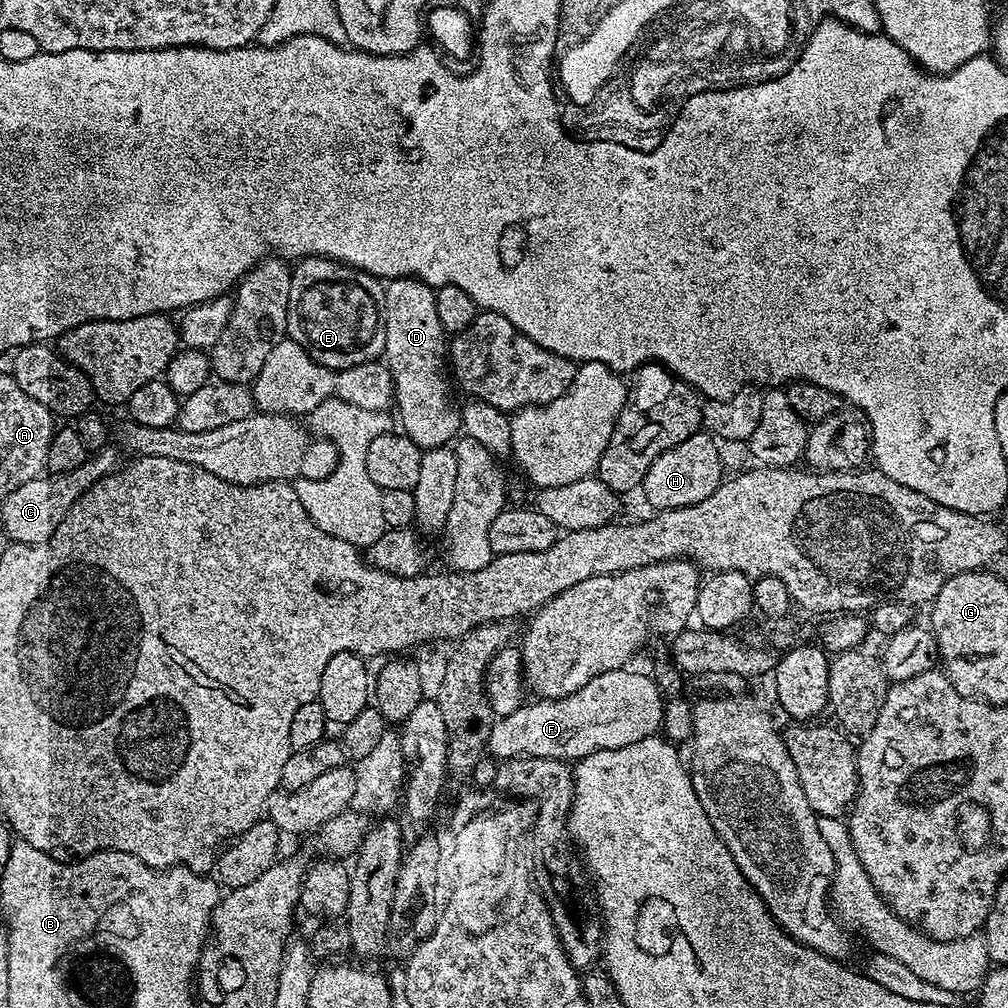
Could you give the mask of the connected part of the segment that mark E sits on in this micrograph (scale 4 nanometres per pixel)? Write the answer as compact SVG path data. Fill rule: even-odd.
M305 256L293 265L290 284L290 303L287 306L287 328L292 339L324 367L344 369L368 361L379 361L384 355L384 284L368 272L356 268L342 270L342 264L324 256ZM316 268L332 268L332 276L316 276ZM324 292L332 292L332 300L348 300L348 308L332 308L332 316L324 316Z

